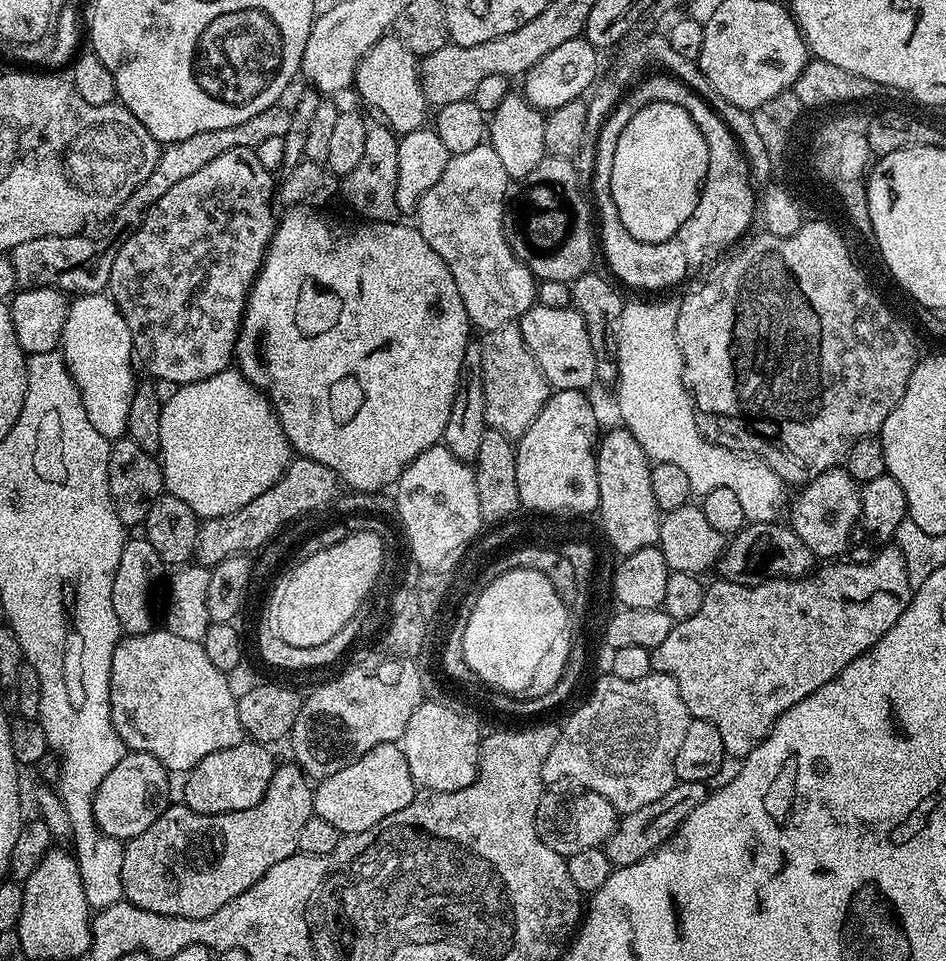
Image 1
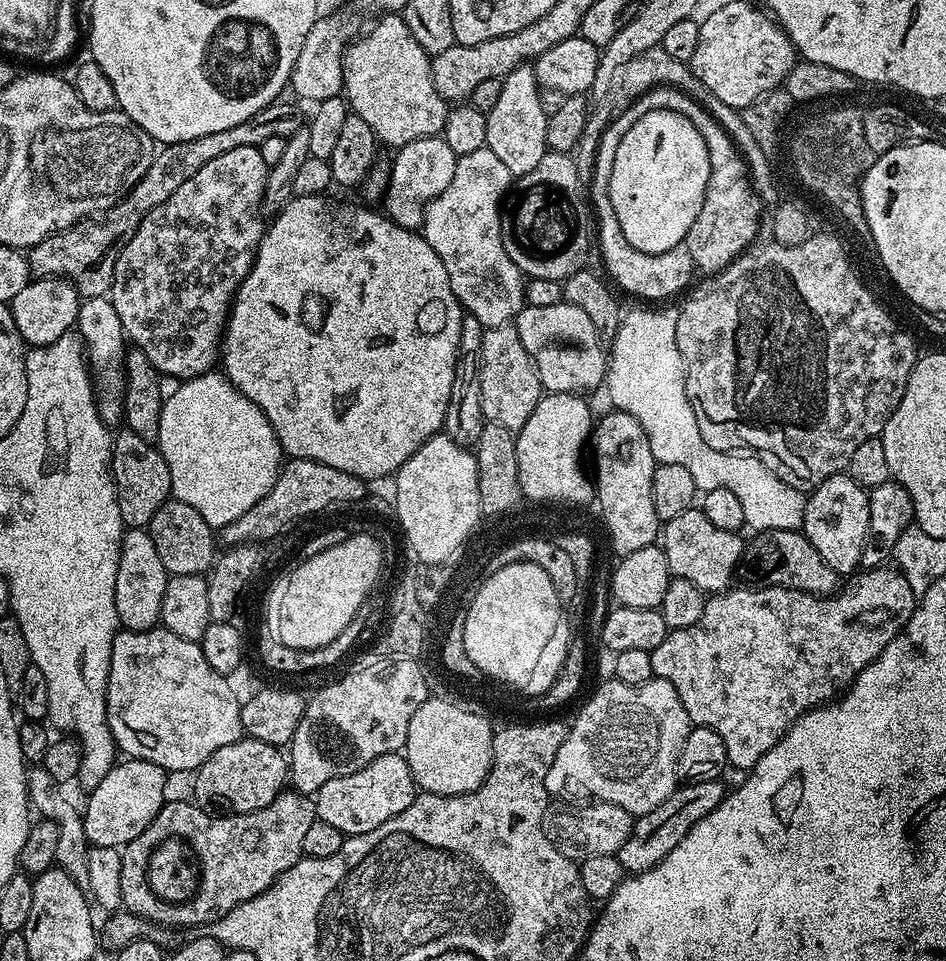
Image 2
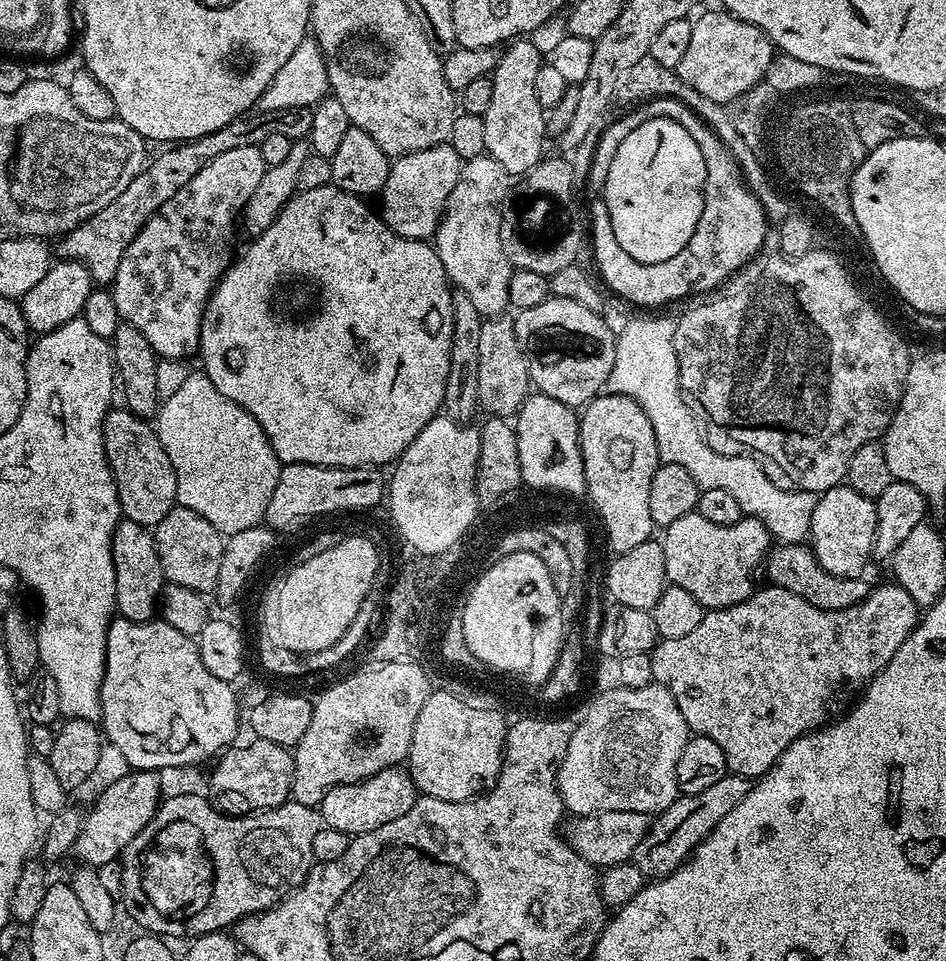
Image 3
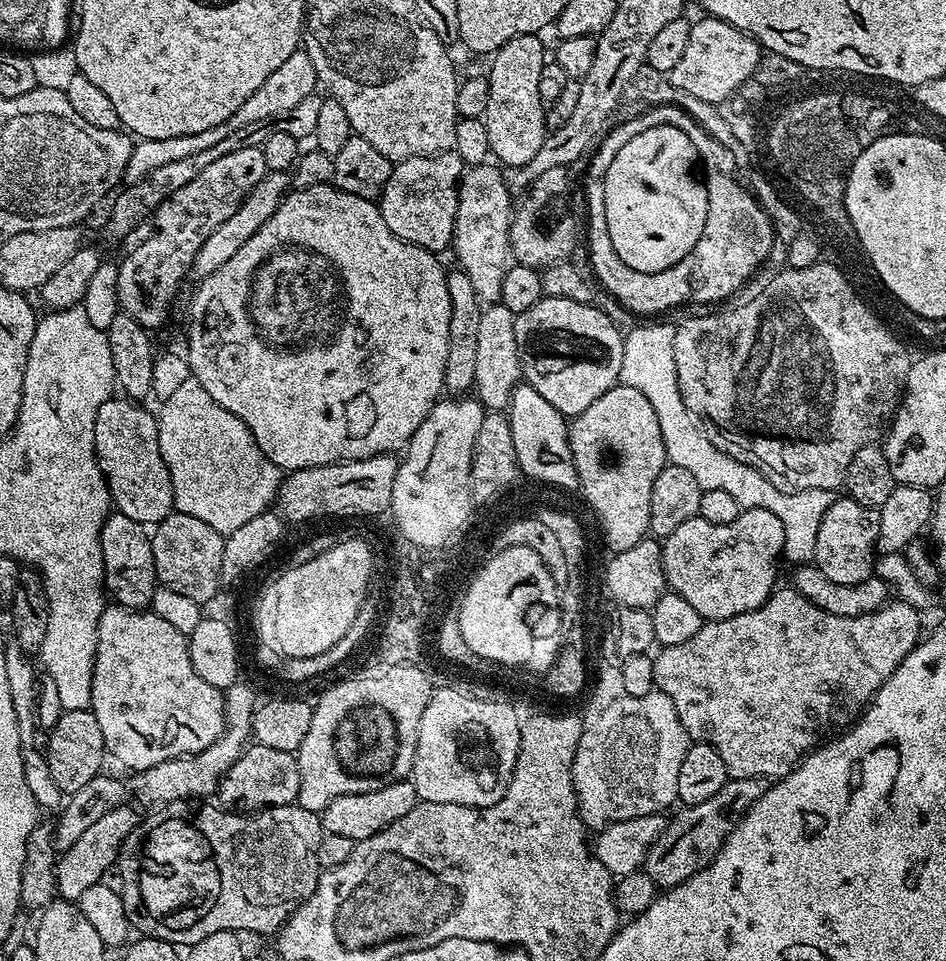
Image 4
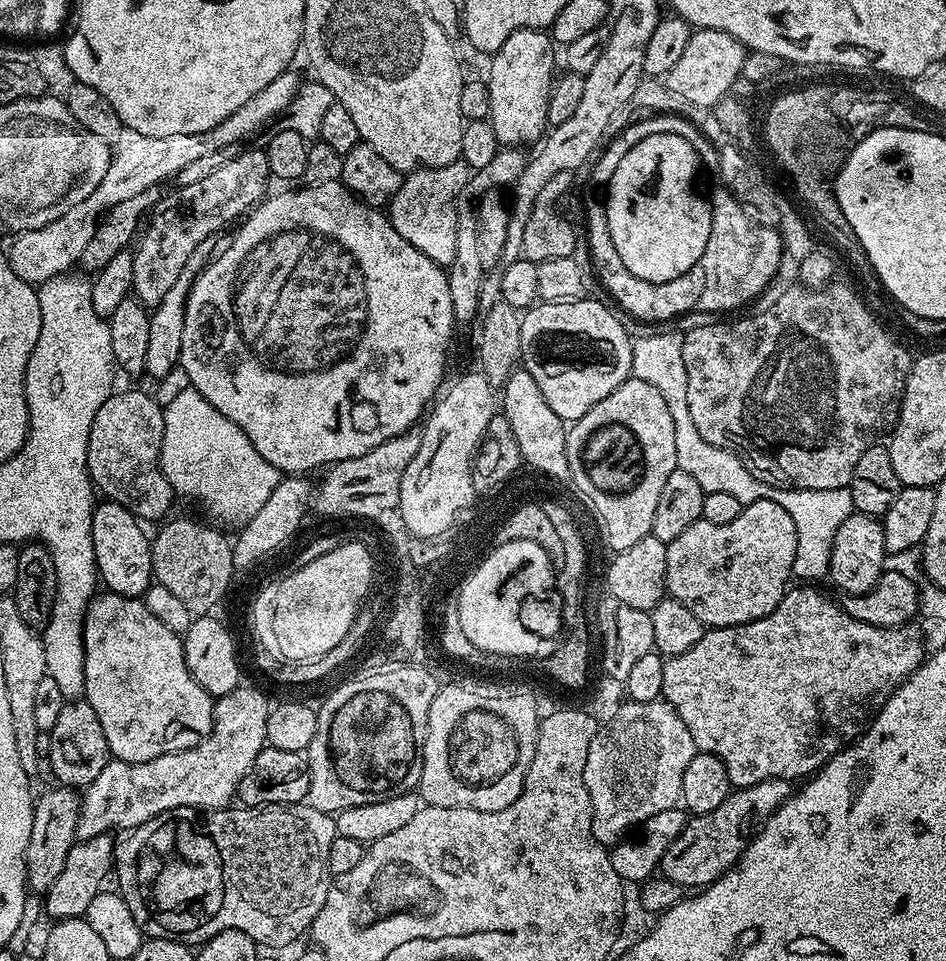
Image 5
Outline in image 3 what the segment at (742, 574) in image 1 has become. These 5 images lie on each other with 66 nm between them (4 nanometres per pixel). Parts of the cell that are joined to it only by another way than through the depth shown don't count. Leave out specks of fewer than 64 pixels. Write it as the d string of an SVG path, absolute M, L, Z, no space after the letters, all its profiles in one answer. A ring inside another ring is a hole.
M777 543L769 551L762 565L762 572L763 575L768 575L767 583L771 587L790 590L794 594L806 598L806 602L810 602L810 606L818 606L818 610L826 610L827 612L846 610L850 606L865 600L870 591L870 584L867 584L867 579L838 578L834 574L822 570L818 558L812 553L812 549L807 543Z

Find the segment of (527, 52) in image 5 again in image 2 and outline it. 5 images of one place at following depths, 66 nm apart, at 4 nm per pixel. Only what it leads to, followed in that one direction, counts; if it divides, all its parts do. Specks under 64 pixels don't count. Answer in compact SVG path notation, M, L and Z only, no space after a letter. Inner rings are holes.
M531 63L519 64L514 71L500 80L498 102L487 112L486 147L510 170L515 178L534 170L542 162L545 152L549 151L546 142L546 122L548 112L540 101L542 89L536 82L536 70Z

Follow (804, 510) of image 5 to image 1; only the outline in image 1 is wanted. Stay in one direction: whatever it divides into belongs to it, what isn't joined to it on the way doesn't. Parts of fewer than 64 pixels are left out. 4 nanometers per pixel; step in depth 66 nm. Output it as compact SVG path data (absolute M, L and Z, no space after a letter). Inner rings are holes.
M675 299L660 300L657 304L651 304L648 300L636 300L633 304L632 301L625 303L616 327L615 362L618 379L614 384L616 404L620 407L621 418L624 419L621 420L623 427L627 428L630 434L634 434L634 438L638 438L638 446L642 446L649 461L658 464L671 462L673 466L679 466L686 474L693 493L703 494L710 490L718 490L718 486L726 486L726 490L730 490L738 497L745 521L753 524L779 521L780 511L783 508L785 511L786 508L786 500L784 504L786 485L780 475L759 456L734 452L731 448L723 448L721 444L707 440L696 425L698 413L684 384L684 359L676 337L679 309L680 305Z

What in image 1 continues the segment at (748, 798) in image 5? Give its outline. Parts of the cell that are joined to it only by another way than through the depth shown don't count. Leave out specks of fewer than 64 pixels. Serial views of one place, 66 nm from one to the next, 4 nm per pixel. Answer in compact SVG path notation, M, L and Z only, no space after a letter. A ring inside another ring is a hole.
M681 780L673 788L666 790L666 794L658 798L658 802L650 802L650 806L642 806L642 810L623 813L616 821L614 834L610 834L610 838L602 845L613 869L634 866L642 862L642 858L646 858L654 850L667 844L670 837L682 826L682 822L686 822L688 815L708 797L709 791L707 783Z

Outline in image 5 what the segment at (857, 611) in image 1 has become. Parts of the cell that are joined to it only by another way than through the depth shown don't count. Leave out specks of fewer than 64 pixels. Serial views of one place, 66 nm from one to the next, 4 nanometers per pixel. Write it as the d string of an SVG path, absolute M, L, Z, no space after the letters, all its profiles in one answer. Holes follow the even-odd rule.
M789 587L770 614L749 624L709 628L686 654L665 659L663 699L686 722L697 749L714 754L726 766L733 789L749 788L770 778L796 782L813 775L835 752L859 737L892 689L926 659L924 640L915 623L883 628L858 622L816 588Z

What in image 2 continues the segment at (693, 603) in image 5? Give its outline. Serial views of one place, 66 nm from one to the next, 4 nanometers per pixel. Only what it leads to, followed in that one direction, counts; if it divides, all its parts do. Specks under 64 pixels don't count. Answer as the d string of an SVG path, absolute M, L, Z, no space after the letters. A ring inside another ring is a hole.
M696 506L662 524L662 547L672 575L686 578L686 582L694 582L694 586L705 594L727 592L733 587L732 575L737 575L746 543L745 537L742 537L740 532L714 526L714 522L710 522L710 518L706 518L706 514Z

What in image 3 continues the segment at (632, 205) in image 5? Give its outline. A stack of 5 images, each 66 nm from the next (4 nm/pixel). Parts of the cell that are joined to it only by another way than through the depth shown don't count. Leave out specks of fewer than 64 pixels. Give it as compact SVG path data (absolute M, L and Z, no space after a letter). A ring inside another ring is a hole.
M670 118L642 122L618 146L604 183L604 205L610 210L618 246L638 262L666 262L676 248L691 241L698 226L700 195L707 178L698 142Z

